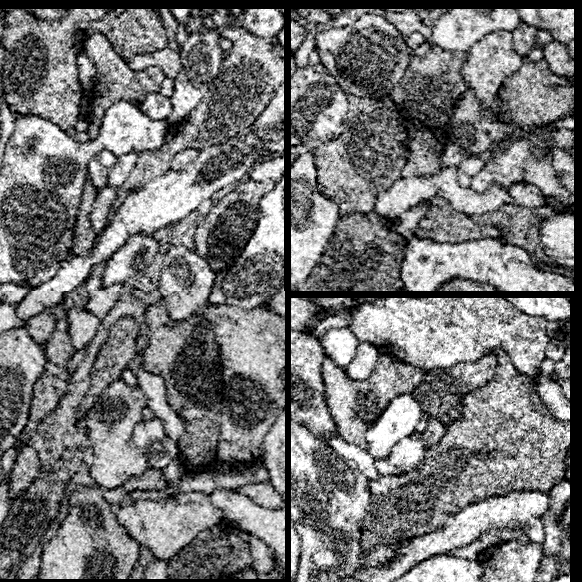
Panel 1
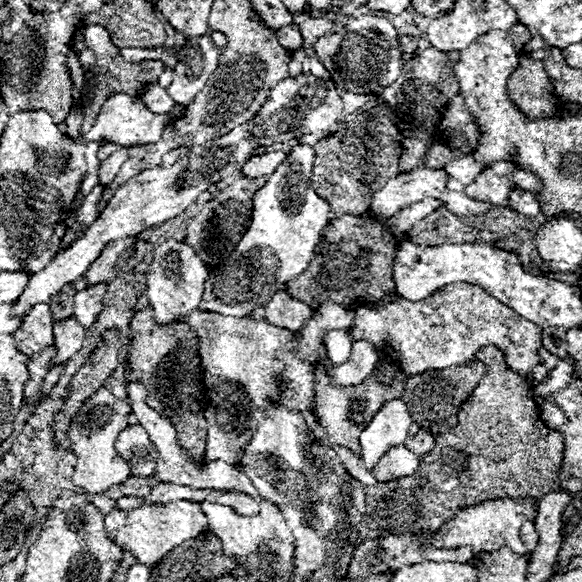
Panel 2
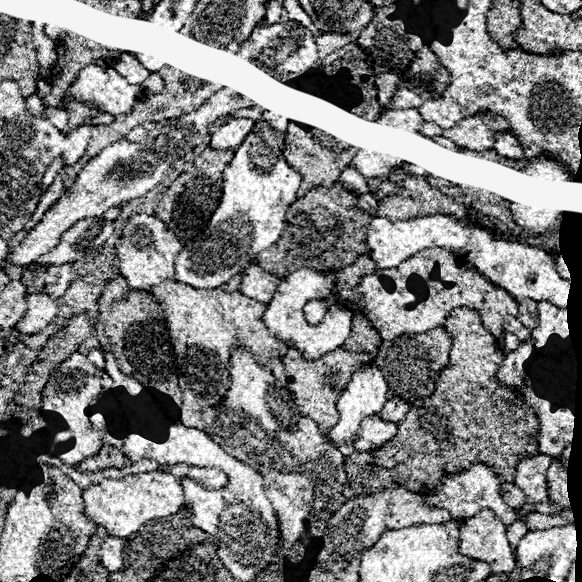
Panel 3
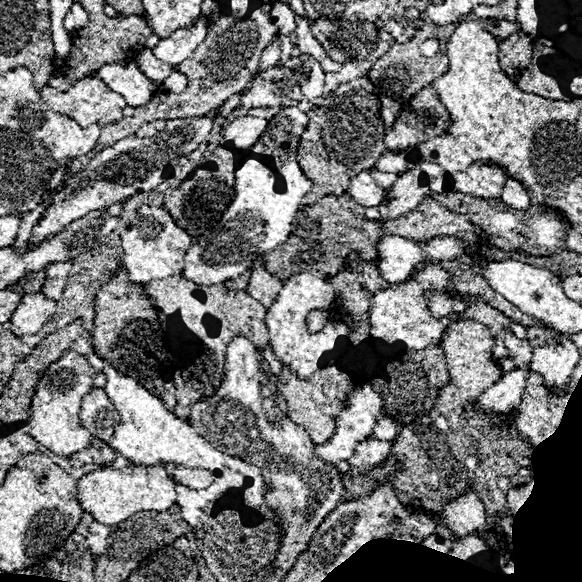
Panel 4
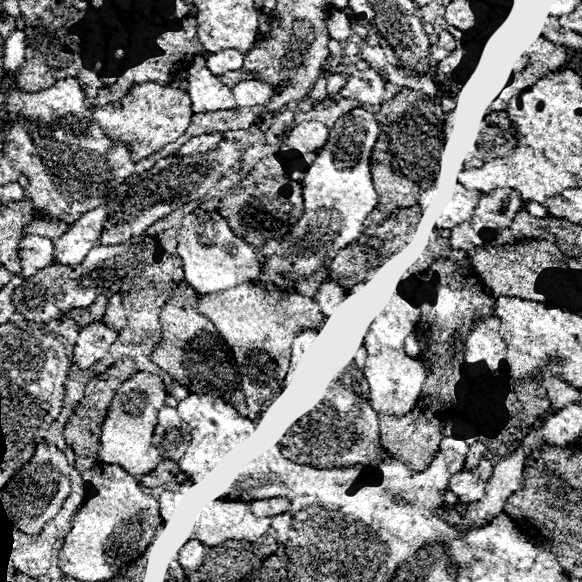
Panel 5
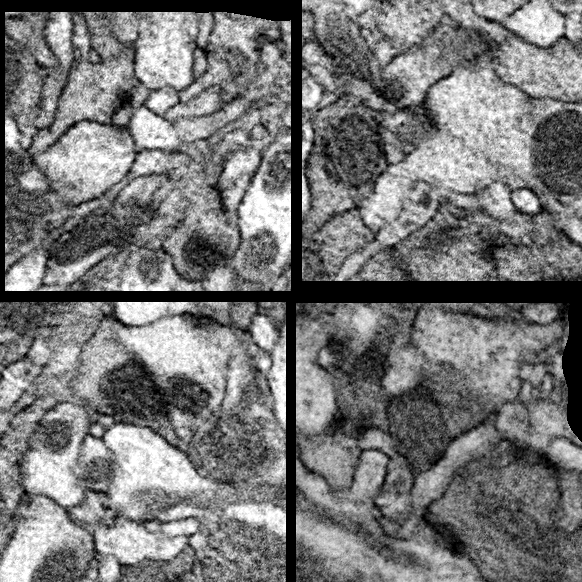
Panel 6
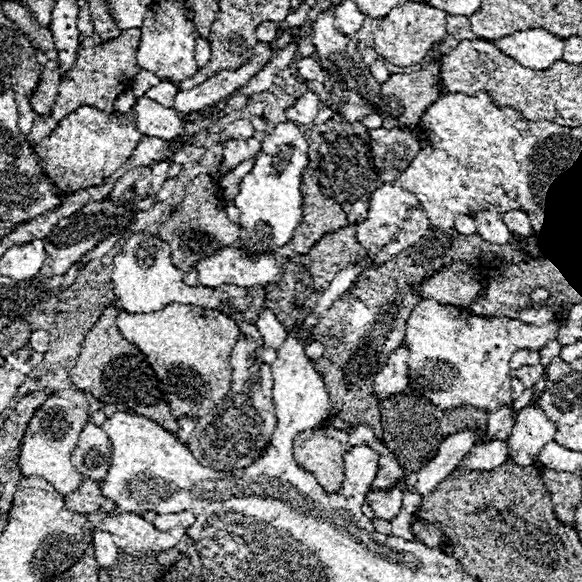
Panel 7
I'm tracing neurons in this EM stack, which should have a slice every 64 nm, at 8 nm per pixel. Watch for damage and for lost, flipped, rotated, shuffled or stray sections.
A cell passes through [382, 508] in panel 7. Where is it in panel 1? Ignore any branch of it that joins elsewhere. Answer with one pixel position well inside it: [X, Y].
[409, 452]

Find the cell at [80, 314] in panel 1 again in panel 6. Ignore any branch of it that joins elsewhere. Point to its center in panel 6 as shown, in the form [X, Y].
[17, 377]

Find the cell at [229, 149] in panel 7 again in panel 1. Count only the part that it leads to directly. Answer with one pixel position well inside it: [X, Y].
[273, 170]

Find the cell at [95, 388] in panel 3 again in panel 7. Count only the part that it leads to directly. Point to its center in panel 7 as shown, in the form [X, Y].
[47, 449]

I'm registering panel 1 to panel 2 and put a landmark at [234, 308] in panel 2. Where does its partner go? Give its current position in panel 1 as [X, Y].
[244, 299]

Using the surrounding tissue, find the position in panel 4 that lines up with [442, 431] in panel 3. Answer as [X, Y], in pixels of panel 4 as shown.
[435, 449]

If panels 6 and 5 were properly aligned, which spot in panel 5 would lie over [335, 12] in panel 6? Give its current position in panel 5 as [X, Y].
[398, 4]

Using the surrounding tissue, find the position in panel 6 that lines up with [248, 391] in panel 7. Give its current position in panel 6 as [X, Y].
[245, 399]

